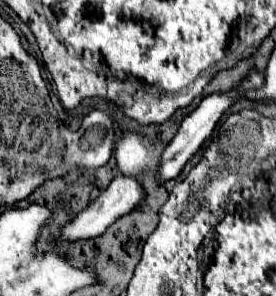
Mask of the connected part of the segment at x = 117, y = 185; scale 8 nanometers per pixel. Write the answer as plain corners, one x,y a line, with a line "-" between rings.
117,175
93,203
89,203
73,221
63,225
61,241
73,243
103,235
115,219
133,211
143,195
145,189
135,179

